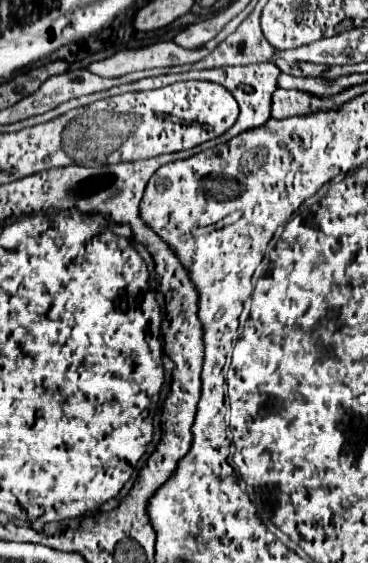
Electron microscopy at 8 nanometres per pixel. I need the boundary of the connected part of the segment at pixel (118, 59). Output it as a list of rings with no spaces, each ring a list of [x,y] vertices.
[[[156,42],[136,50],[120,50],[102,62],[90,64],[88,70],[102,78],[118,78],[136,70],[166,68],[176,64],[184,64],[184,48],[174,42]]]

